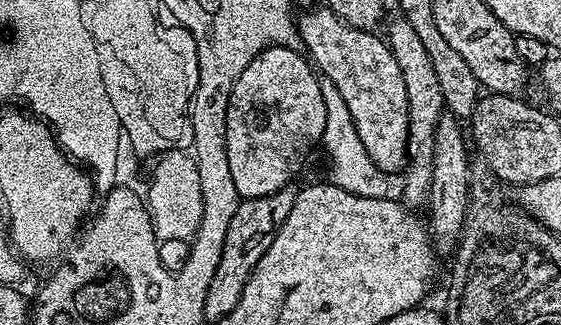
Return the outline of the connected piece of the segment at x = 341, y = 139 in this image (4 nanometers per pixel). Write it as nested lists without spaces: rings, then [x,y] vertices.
[[[318,74],[320,84],[320,96],[324,96],[324,108],[326,119],[324,120],[324,132],[322,133],[321,149],[326,149],[326,158],[330,161],[329,181],[333,185],[344,188],[344,192],[352,192],[356,196],[365,198],[388,198],[391,197],[391,175],[374,163],[372,156],[368,156],[368,148],[364,148],[360,140],[360,132],[356,132],[356,124],[352,120],[352,112],[348,112],[348,104],[344,104],[344,96],[332,84],[329,76]]]

